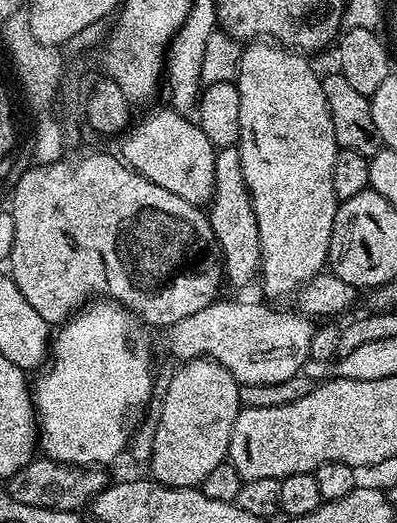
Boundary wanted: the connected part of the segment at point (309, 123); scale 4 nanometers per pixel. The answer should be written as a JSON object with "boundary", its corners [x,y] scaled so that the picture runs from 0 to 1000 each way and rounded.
{"boundary":[[[630,82],[607,96],[599,124],[594,161],[605,174],[605,258],[599,260],[597,289],[610,306],[615,327],[615,350],[630,367],[630,386],[645,411],[645,434],[655,449],[655,480],[660,482],[660,505],[655,509],[655,537],[660,530],[660,553],[680,568],[720,568],[748,562],[771,539],[783,537],[798,522],[824,512],[831,488],[831,459],[836,457],[836,426],[854,396],[854,382],[836,358],[836,312],[846,312],[846,296],[854,283],[836,250],[836,228],[826,212],[826,189],[816,189],[816,166],[811,147],[791,141],[781,126],[778,107],[743,98],[738,92],[708,94],[700,82]]]}

